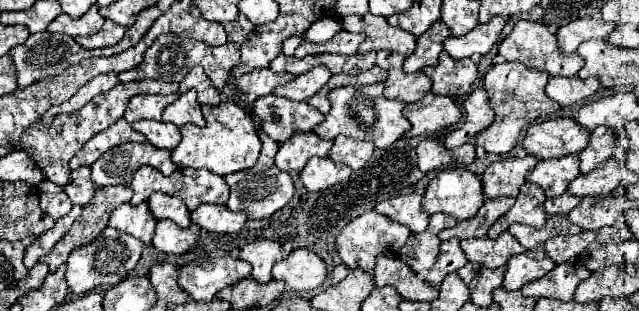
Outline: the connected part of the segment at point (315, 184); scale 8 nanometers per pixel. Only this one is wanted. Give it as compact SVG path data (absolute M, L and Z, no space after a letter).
M312 158L310 164L302 170L300 178L302 178L306 190L318 192L318 190L326 190L334 184L348 180L350 174L352 174L352 170L348 166L336 164L330 158Z

